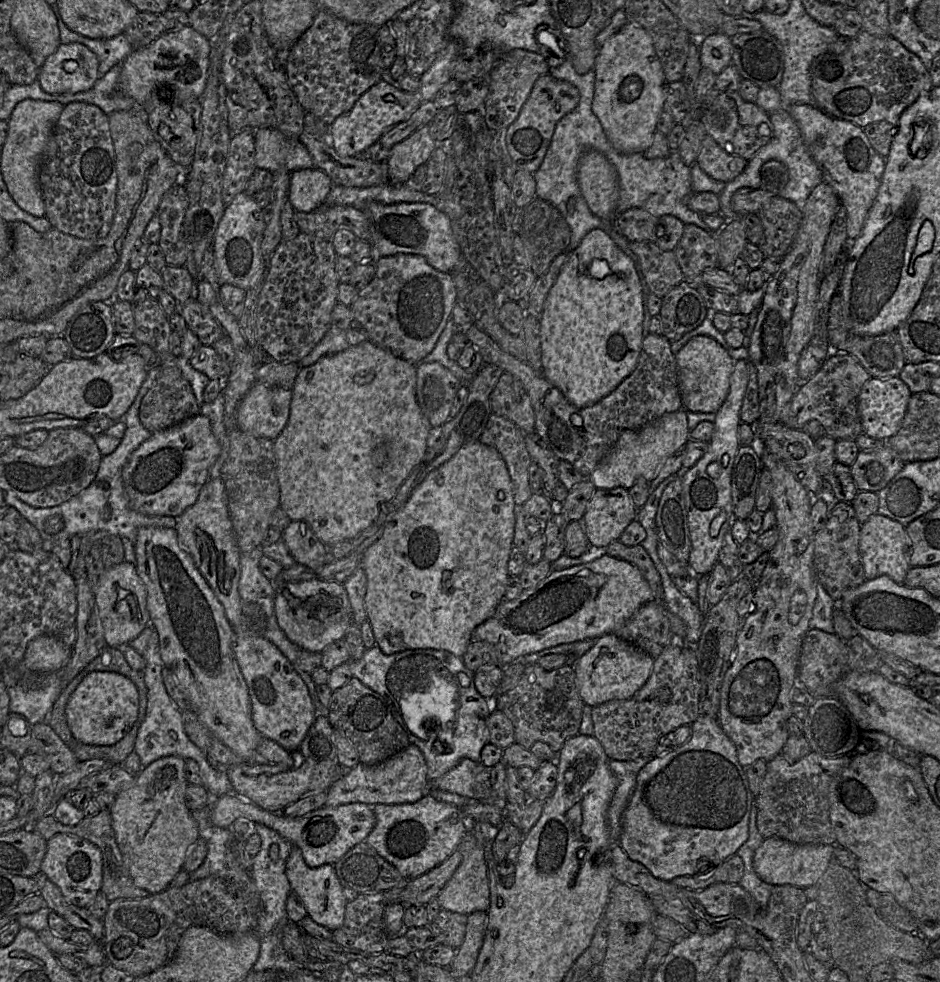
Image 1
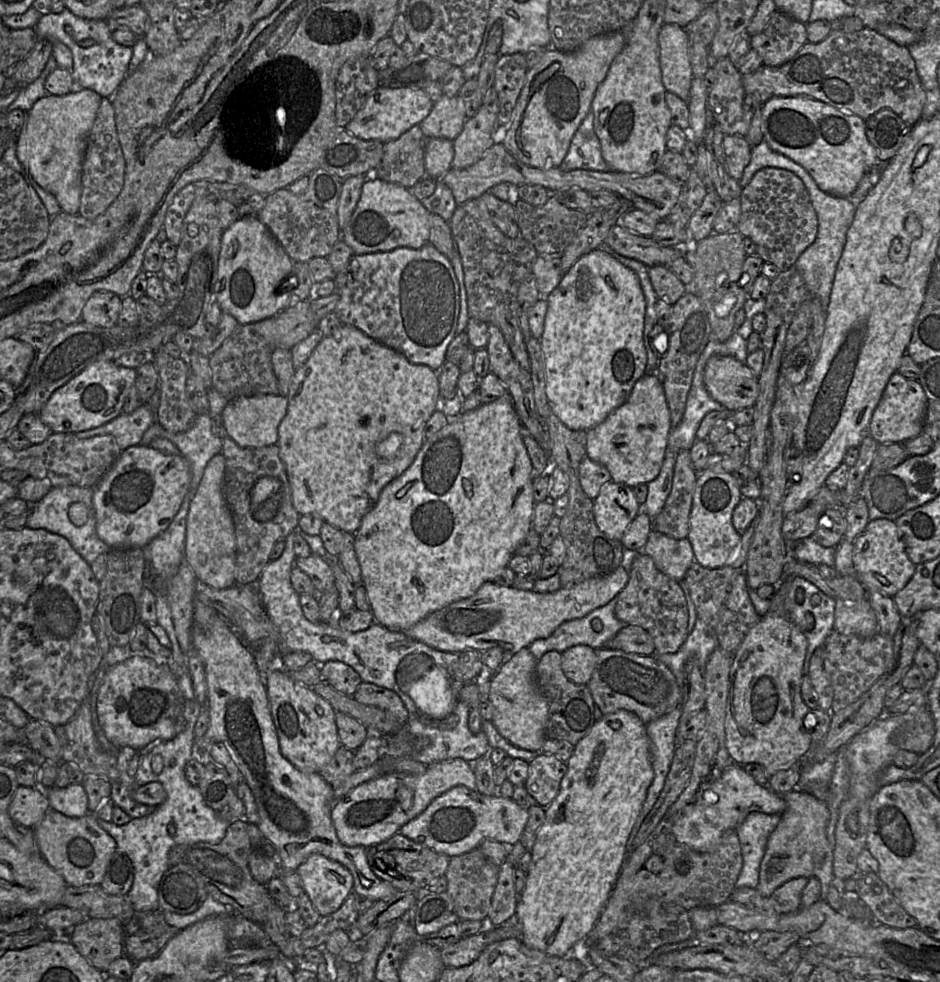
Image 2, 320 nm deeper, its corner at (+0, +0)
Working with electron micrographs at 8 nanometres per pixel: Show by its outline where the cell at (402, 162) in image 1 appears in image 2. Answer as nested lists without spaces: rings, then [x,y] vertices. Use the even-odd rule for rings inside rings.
[[[441,96],[428,116],[418,125],[426,139],[454,140],[463,130],[466,119],[459,113],[457,97]]]

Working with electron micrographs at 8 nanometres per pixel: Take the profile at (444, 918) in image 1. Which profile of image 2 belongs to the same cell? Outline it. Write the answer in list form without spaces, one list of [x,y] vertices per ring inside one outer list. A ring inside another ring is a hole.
[[[479,849],[450,858],[444,877],[447,879],[446,891],[453,900],[454,912],[459,921],[486,921],[498,880],[498,872],[499,866]]]

